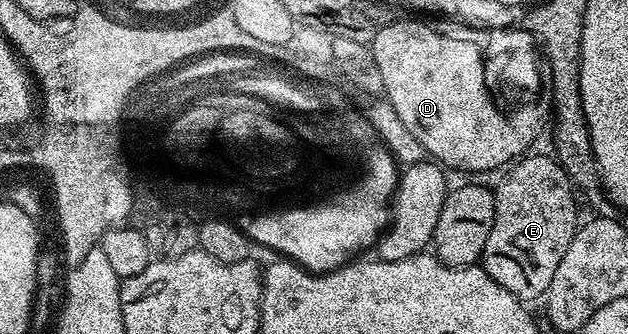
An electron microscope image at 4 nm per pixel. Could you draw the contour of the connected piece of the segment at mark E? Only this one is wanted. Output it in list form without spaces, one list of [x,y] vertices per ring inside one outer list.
[[[526,154],[518,158],[505,173],[501,184],[495,187],[495,217],[485,242],[483,266],[494,281],[518,299],[540,300],[551,285],[555,269],[579,226],[577,203],[573,200],[575,191],[568,173],[552,154]]]

